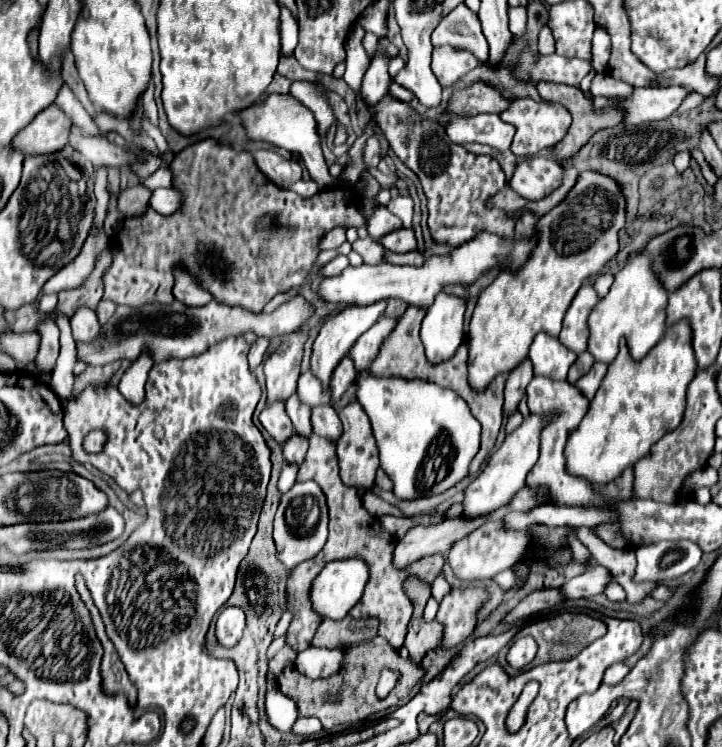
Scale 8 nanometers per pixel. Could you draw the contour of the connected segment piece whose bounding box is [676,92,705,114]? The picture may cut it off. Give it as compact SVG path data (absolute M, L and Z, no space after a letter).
M692 92L692 94L686 97L686 99L684 100L684 102L682 102L682 104L676 110L676 112L678 114L682 114L688 110L691 110L692 108L695 108L696 106L702 104L704 98L705 98L704 96L696 92Z

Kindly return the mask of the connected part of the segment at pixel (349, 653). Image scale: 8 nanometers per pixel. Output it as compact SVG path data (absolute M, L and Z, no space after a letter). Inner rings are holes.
M376 636L374 640L370 642L364 642L364 644L356 644L356 646L350 646L346 648L346 662L344 662L344 668L342 668L342 680L340 680L340 674L328 678L328 680L308 680L306 676L302 676L300 672L292 672L292 666L284 668L284 672L278 676L278 686L280 690L290 696L296 704L298 704L298 714L300 716L316 716L324 730L332 730L336 726L360 726L370 714L378 712L378 710L386 710L390 706L396 706L402 698L406 698L412 690L412 686L422 678L422 668L414 666L410 660L404 660L384 638ZM384 668L390 668L390 670L396 670L400 672L400 678L394 686L394 690L386 696L386 698L378 698L376 696L376 684L378 684L378 678L382 674Z

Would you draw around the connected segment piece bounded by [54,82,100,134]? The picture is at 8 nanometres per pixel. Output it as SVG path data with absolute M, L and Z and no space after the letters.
M62 82L62 86L60 86L60 90L58 90L58 96L56 96L56 100L54 100L54 104L72 120L72 122L76 122L78 126L82 126L82 128L86 128L88 132L96 132L96 134L100 134L98 132L98 128L94 126L94 122L90 120L90 116L88 116L88 112L84 110L84 106L80 104L80 100L74 96L74 92L72 92L72 88L66 84L66 82Z

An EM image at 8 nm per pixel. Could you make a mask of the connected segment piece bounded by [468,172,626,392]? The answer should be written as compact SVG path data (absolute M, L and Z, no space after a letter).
M582 172L578 176L576 186L568 192L568 196L544 214L538 220L538 246L534 248L530 260L518 272L502 272L478 298L476 310L468 328L468 382L480 392L488 388L488 384L498 374L512 372L530 350L530 344L538 332L546 332L550 336L558 336L562 328L562 318L574 300L578 288L588 276L596 276L602 266L618 252L618 230L624 228L624 196L618 184L596 172Z

